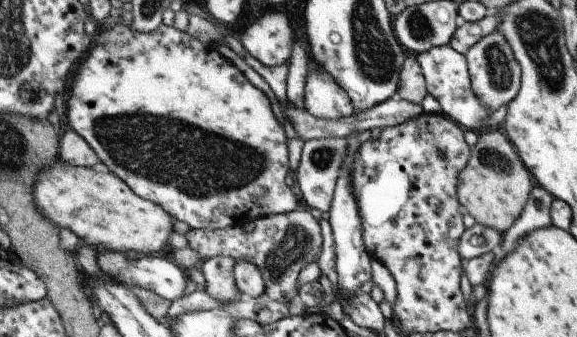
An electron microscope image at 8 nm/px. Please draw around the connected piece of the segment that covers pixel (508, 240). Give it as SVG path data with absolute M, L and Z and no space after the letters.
M533 186L529 192L526 204L519 217L501 234L501 241L497 250L493 251L493 261L484 277L483 286L488 288L491 275L497 264L517 245L517 242L529 232L536 229L552 227L549 208L553 196L540 186Z

